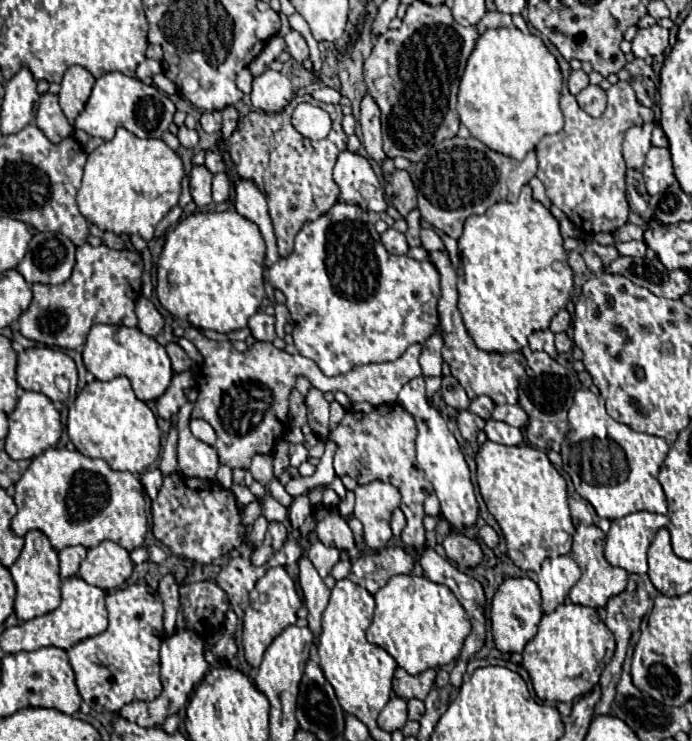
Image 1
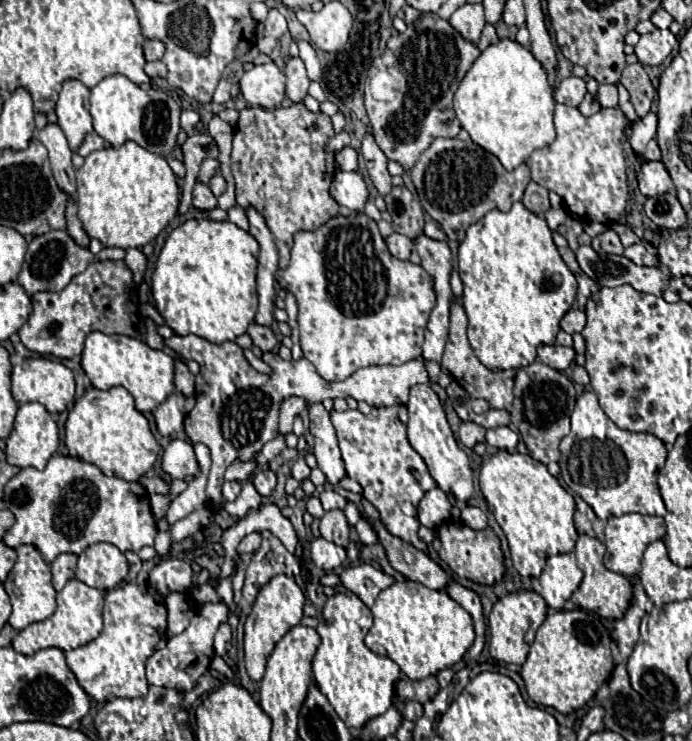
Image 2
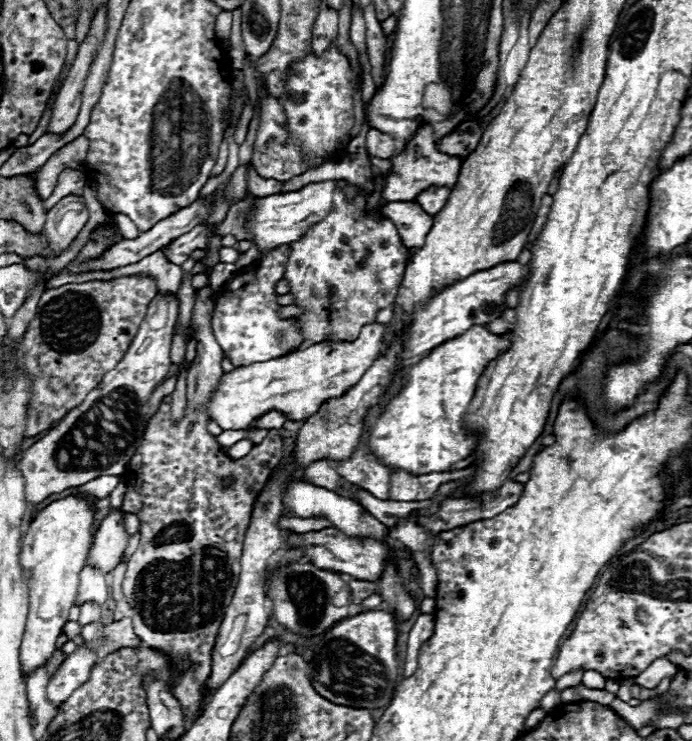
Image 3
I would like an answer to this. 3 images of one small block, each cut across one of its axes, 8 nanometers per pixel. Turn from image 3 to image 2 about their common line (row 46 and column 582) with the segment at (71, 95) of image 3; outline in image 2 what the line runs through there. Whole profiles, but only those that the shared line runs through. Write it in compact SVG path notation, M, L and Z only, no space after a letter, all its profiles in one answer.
M568 76L566 80L562 80L554 92L556 102L568 106L578 106L584 96L586 96L586 82L576 76Z

